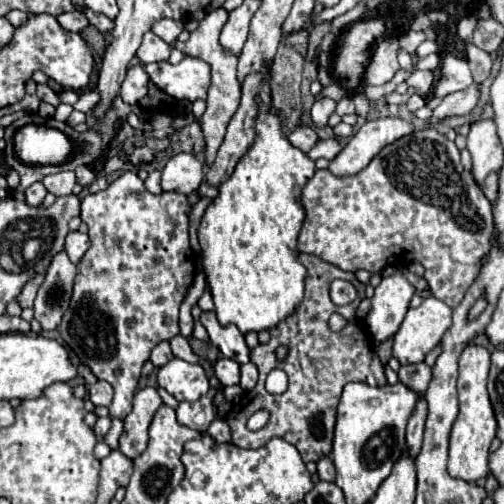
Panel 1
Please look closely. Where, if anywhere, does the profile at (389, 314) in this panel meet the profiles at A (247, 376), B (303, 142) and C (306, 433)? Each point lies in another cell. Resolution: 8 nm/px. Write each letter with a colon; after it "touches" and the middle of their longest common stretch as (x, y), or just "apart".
A: apart
B: apart
C: touches (367, 331)

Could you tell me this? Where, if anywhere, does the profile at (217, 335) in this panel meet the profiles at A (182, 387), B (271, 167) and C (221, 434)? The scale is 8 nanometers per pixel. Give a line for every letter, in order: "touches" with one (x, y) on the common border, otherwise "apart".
A: apart
B: touches (227, 326)
C: apart

